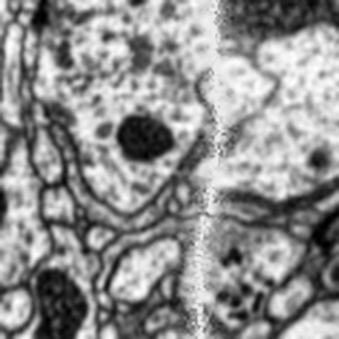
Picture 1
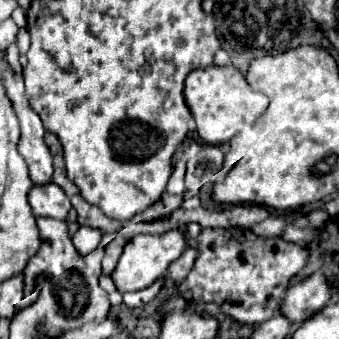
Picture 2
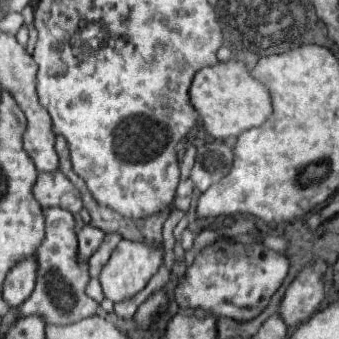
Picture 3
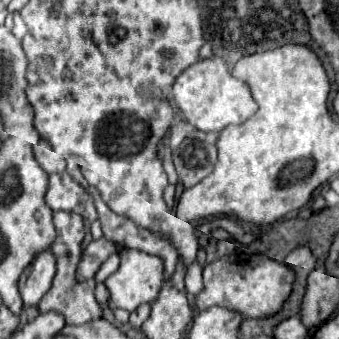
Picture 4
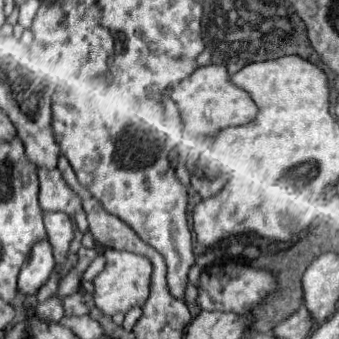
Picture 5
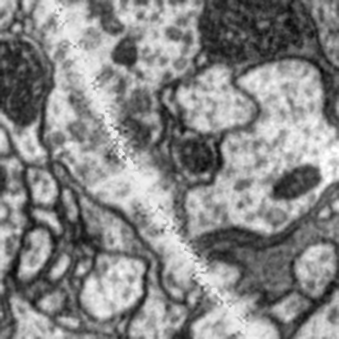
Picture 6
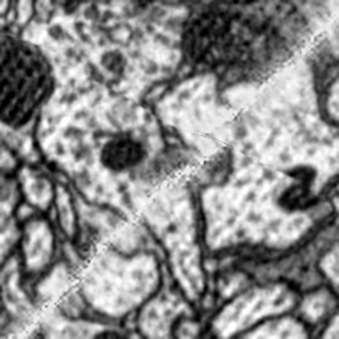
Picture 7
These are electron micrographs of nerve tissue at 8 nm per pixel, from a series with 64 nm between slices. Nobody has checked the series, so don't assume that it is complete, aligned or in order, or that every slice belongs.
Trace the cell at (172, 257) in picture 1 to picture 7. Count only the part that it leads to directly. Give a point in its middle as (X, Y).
(120, 284)

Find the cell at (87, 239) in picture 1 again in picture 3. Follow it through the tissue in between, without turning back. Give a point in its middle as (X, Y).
(90, 239)

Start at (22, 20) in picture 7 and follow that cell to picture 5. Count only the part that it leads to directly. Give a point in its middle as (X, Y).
(28, 11)

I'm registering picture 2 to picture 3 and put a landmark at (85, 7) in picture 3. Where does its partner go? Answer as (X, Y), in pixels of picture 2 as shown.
(76, 13)

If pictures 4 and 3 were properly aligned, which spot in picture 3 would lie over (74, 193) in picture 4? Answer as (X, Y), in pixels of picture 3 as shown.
(60, 187)

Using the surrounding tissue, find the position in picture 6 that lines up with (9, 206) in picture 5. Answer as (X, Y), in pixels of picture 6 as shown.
(3, 202)

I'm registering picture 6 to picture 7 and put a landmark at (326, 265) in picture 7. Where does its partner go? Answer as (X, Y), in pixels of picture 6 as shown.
(308, 260)

